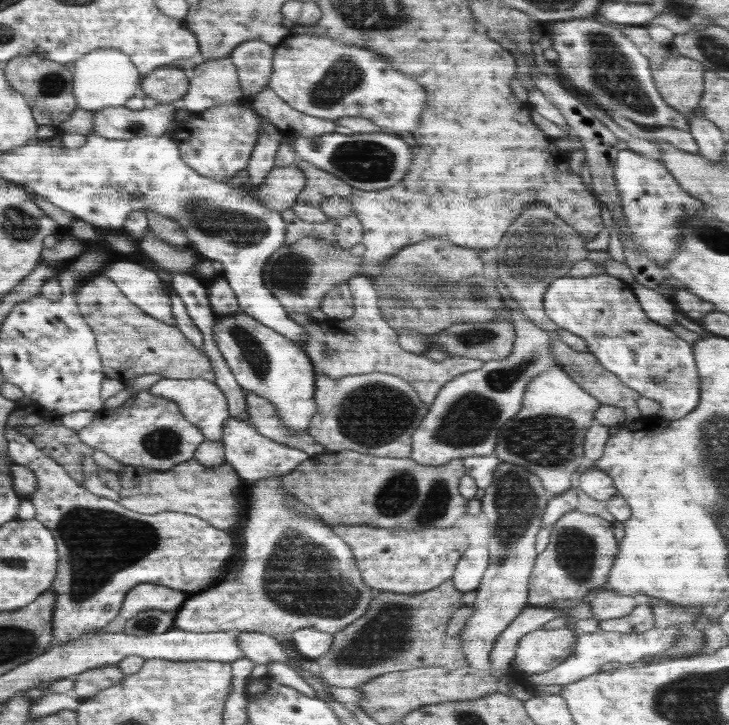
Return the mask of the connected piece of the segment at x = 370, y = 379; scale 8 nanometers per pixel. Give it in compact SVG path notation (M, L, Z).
M372 372L368 375L344 376L338 380L329 378L326 374L315 374L316 413L310 419L309 432L318 443L326 447L326 452L354 451L370 456L408 458L412 454L412 434L428 412L416 390L395 375Z

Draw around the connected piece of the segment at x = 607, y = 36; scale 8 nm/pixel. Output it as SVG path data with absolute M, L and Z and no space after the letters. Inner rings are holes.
M592 18L549 21L542 24L544 33L550 34L552 48L559 54L556 63L564 80L575 93L584 94L609 115L618 114L626 120L648 127L672 127L690 130L689 120L670 108L662 98L645 56L620 30L604 26Z

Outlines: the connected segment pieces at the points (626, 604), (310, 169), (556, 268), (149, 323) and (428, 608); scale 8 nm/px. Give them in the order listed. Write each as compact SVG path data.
M599 591L590 602L596 620L610 620L630 614L638 605L646 605L646 595L624 595L618 591Z
M297 160L296 167L306 175L304 188L297 198L300 202L318 207L328 196L350 196L352 194L354 188L349 184L306 160Z
M544 204L528 206L526 212L522 212L504 233L495 248L498 253L498 281L505 285L519 310L534 326L550 332L558 329L557 324L546 315L544 292L554 280L567 276L575 263L587 260L589 250L584 247L585 244L572 226Z
M96 274L94 280L89 279L76 291L75 304L79 308L79 314L84 322L90 326L96 346L102 358L104 372L107 377L115 377L123 383L128 379L140 377L147 374L158 374L164 378L173 377L174 379L203 379L215 382L210 357L206 351L198 349L192 345L192 341L175 325L164 323L148 314L145 314L138 306L135 306L122 294L122 291L112 282L112 280Z
M447 580L432 590L414 594L381 592L368 610L344 630L333 633L332 646L315 661L320 665L322 680L336 692L353 690L368 680L418 667L458 669L468 667L468 660L458 636L448 636L446 625L452 613L464 606L463 593Z

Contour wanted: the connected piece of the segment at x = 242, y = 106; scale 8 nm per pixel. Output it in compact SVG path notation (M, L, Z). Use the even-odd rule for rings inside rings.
M249 101L212 106L191 113L192 119L179 124L178 131L172 137L178 144L180 158L190 168L218 182L226 182L235 177L236 172L247 168L264 126L262 117L250 109Z

